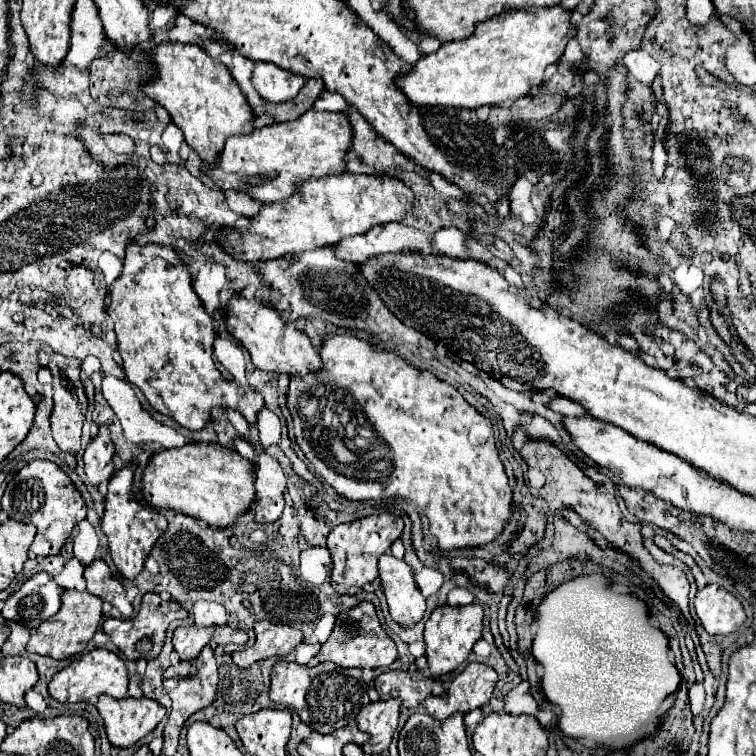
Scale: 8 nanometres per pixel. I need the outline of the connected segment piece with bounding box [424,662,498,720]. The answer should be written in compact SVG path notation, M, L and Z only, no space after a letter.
M472 662L454 678L444 696L426 698L424 708L436 720L444 720L454 712L466 714L474 708L482 708L488 704L496 682L498 674L494 672L494 668L482 662Z

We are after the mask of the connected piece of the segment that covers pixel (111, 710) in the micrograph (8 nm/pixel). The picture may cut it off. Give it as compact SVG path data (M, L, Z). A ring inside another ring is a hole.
M100 696L96 704L110 744L128 748L150 734L166 716L166 708L152 698L122 698Z

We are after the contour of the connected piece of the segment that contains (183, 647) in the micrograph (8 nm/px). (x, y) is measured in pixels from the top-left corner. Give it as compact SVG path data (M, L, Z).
M196 624L180 626L174 630L174 650L180 654L180 660L192 660L200 654L200 650L212 640L214 628L204 628Z

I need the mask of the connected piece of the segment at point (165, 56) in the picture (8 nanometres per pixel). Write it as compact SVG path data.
M162 42L154 52L148 52L148 58L156 66L156 78L150 80L142 92L170 112L172 122L184 132L188 146L194 148L204 162L214 162L226 138L252 132L254 112L240 92L240 86L228 68L198 44Z

